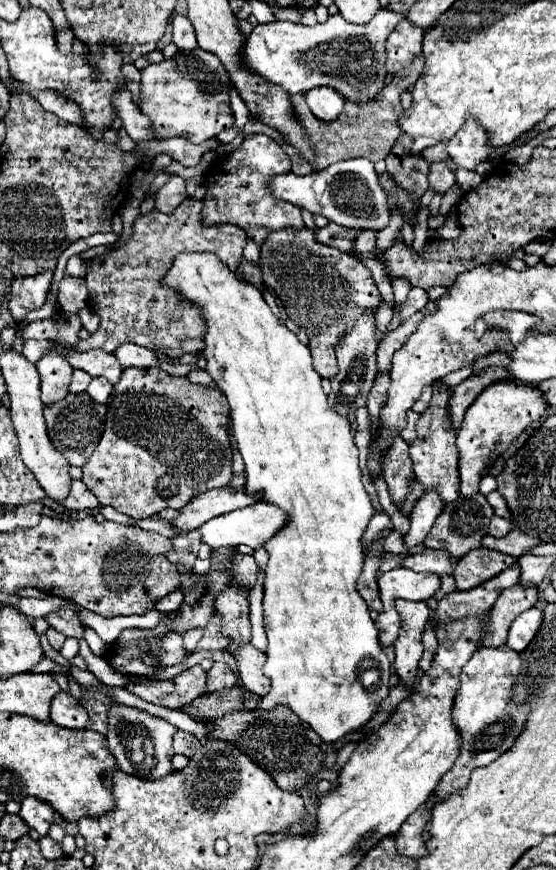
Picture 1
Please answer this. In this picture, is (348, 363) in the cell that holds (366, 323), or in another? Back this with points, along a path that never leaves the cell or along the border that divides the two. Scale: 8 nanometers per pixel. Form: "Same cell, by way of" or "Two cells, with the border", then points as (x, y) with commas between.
Same cell, by way of (353, 342)

